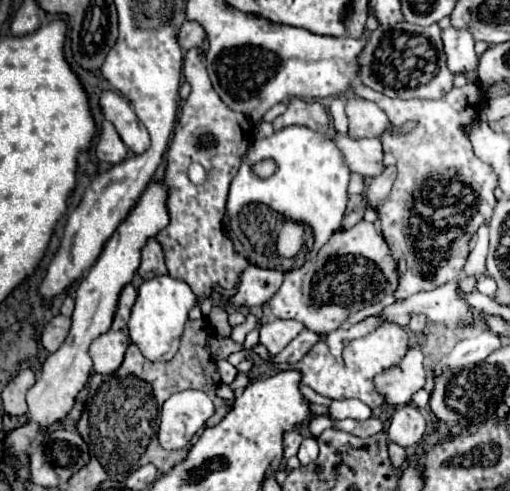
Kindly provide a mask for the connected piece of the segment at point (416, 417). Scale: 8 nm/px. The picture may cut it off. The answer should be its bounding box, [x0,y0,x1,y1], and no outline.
[388,405,426,449]

